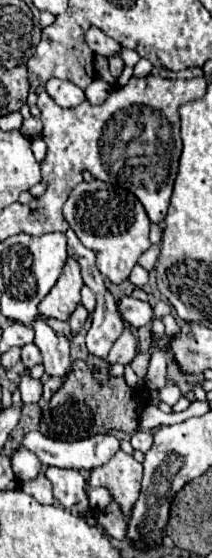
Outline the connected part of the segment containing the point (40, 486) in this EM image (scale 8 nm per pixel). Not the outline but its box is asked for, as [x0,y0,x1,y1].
[19,473,55,505]

